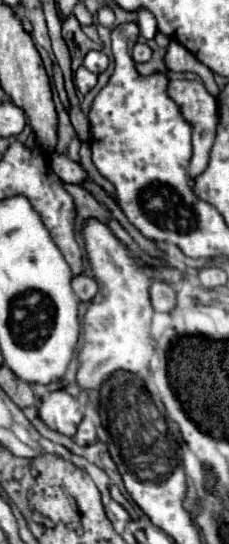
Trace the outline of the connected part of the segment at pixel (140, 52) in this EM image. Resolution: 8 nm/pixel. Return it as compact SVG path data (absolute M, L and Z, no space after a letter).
M136 44L132 50L132 58L134 62L148 62L152 56L152 50L148 44Z

